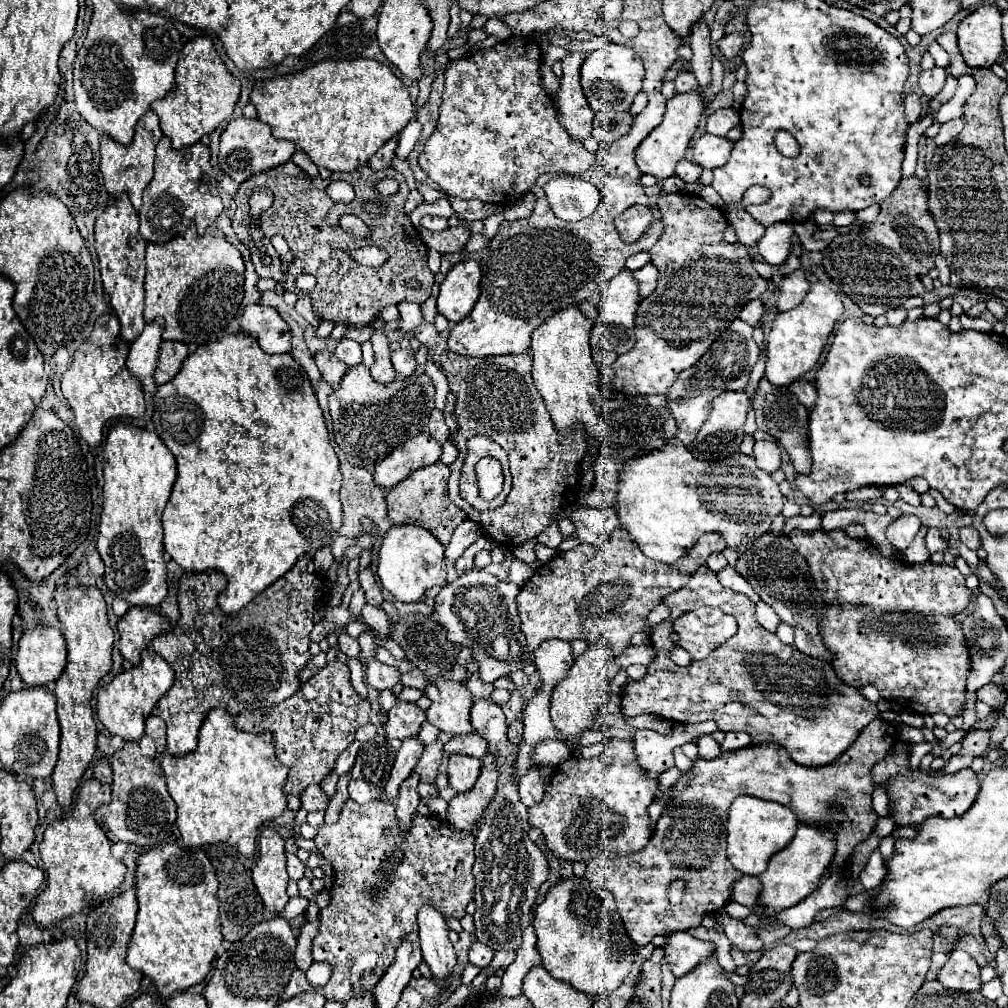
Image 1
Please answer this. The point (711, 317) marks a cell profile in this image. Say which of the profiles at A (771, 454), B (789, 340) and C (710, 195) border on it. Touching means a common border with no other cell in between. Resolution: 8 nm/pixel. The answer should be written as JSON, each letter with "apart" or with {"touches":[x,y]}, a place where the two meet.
{"A":"apart","B":"apart","C":{"touches":[708,203]}}

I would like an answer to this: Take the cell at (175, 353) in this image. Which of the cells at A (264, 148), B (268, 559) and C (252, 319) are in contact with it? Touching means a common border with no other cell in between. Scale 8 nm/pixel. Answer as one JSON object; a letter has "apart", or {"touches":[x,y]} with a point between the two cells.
{"A":"apart","B":{"touches":[177,371]},"C":"apart"}

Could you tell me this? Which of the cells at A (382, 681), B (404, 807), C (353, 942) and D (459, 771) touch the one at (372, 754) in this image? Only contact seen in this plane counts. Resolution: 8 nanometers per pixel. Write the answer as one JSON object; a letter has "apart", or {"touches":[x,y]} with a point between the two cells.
{"A":"apart","B":"apart","C":{"touches":[363,804]},"D":"apart"}

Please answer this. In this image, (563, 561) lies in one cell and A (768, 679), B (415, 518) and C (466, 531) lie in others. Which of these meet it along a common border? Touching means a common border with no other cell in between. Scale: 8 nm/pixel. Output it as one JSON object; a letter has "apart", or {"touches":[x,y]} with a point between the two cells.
{"A":{"touches":[684,584]},"B":"apart","C":"apart"}

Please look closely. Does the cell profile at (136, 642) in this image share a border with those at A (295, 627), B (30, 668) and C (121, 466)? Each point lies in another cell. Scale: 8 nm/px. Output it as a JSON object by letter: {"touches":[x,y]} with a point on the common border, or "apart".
{"A":{"touches":[160,634]},"B":"apart","C":{"touches":[144,606]}}

